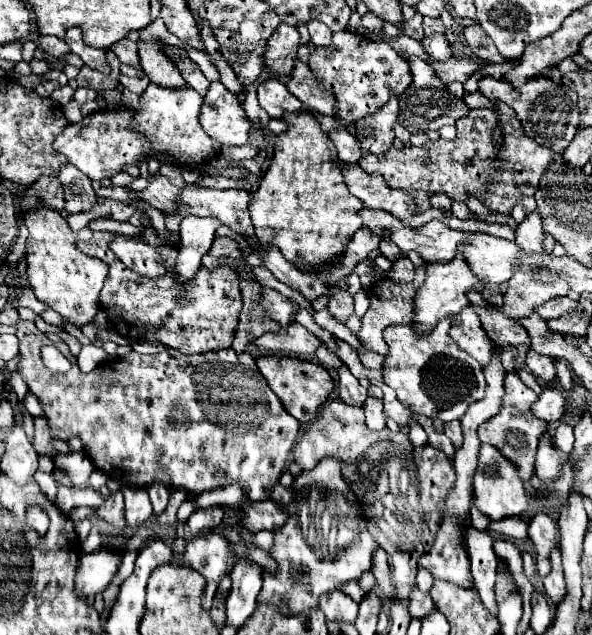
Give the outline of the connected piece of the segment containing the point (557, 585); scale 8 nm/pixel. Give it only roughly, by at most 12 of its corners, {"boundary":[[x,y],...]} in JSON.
{"boundary":[[564,573],[544,577],[544,591],[554,603],[566,593]]}

